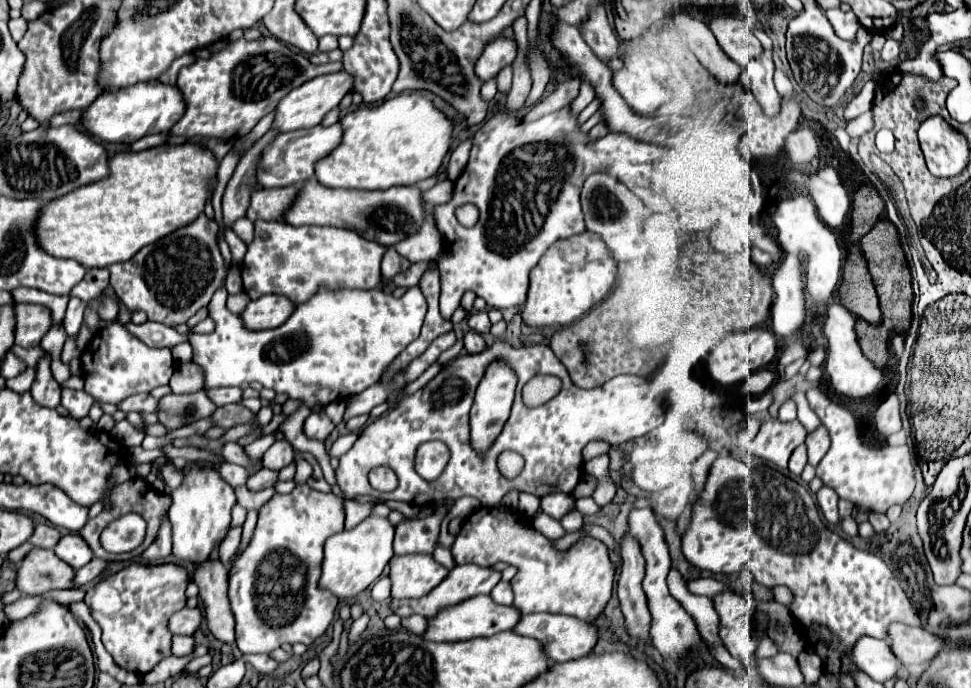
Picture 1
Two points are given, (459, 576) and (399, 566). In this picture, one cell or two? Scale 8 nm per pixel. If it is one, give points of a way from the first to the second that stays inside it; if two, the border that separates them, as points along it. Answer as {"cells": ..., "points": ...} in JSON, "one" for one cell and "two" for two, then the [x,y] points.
{"cells":"two","points":[[391,600],[426,596],[430,591],[433,591],[433,588],[438,587],[444,581],[445,576],[448,576],[449,570]]}

